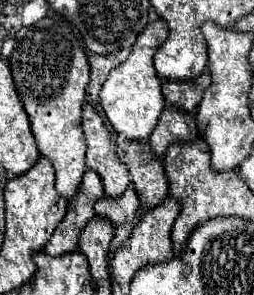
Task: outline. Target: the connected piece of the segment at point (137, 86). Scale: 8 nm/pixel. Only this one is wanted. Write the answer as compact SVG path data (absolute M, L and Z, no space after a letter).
M157 19L149 23L141 35L137 37L129 57L109 71L107 81L103 83L103 89L99 93L101 107L105 117L109 119L111 127L119 133L123 133L129 141L145 141L149 137L149 131L157 125L157 119L161 111L165 109L165 97L161 93L161 79L153 67L153 55L161 47L161 43L167 39L167 23L163 19Z

